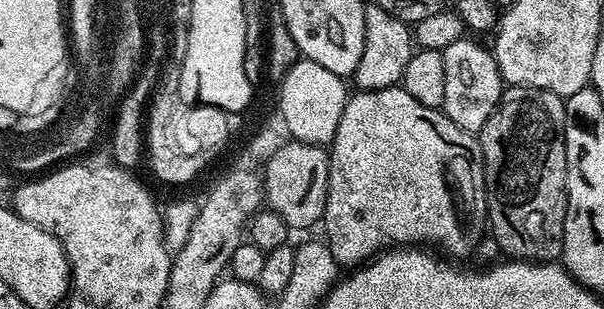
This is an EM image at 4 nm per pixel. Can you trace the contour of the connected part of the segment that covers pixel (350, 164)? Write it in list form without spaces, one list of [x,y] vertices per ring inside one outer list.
[[[402,87],[369,89],[348,96],[347,106],[343,108],[341,115],[341,123],[335,132],[335,140],[329,145],[329,156],[331,158],[329,187],[327,188],[327,202],[321,229],[327,232],[325,243],[330,247],[333,259],[340,267],[358,267],[378,257],[380,253],[396,247],[434,247],[440,254],[448,253],[448,255],[443,254],[448,258],[459,259],[455,257],[469,256],[478,247],[483,233],[485,237],[485,230],[489,225],[487,220],[487,180],[483,174],[483,152],[479,146],[478,136],[457,127],[457,123],[450,121],[446,113],[417,103],[417,99],[413,99],[413,95],[409,95]]]

